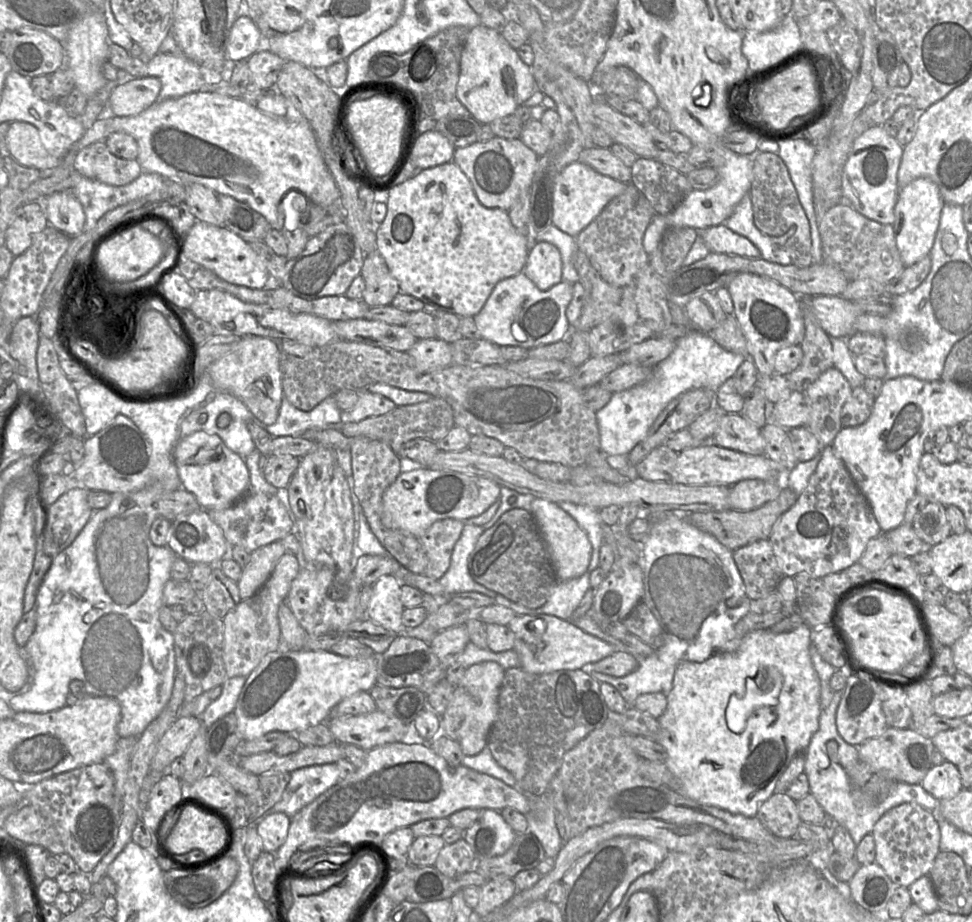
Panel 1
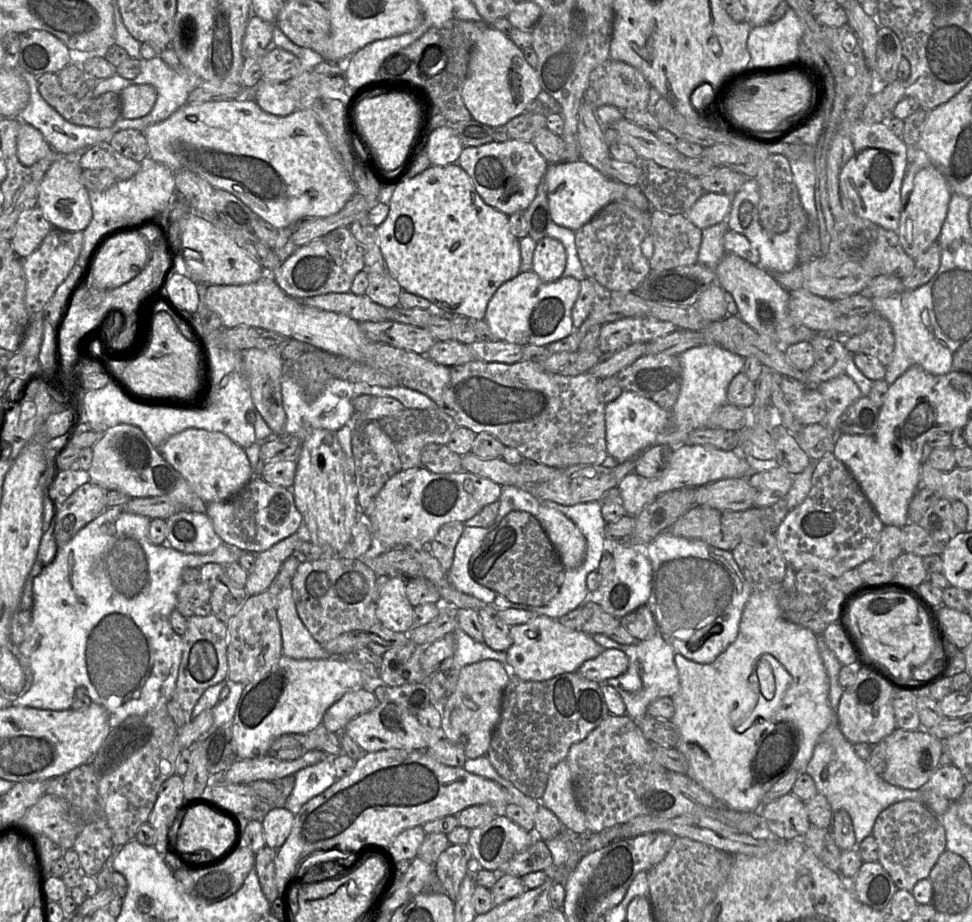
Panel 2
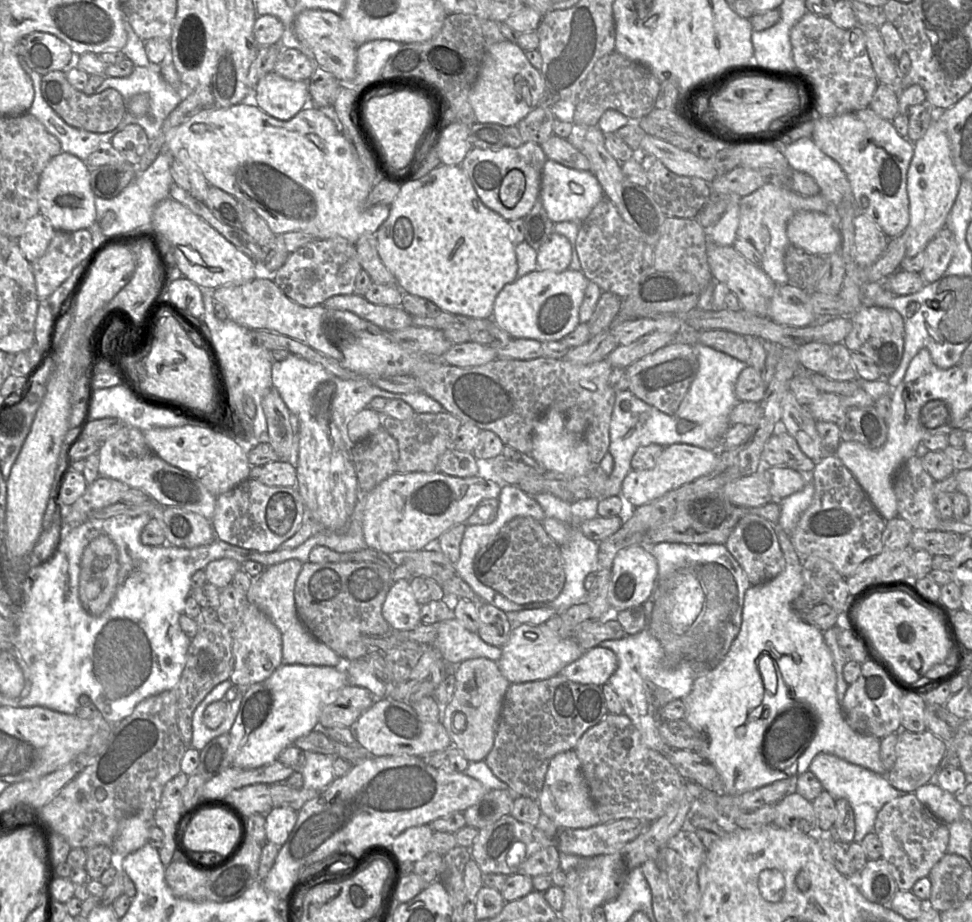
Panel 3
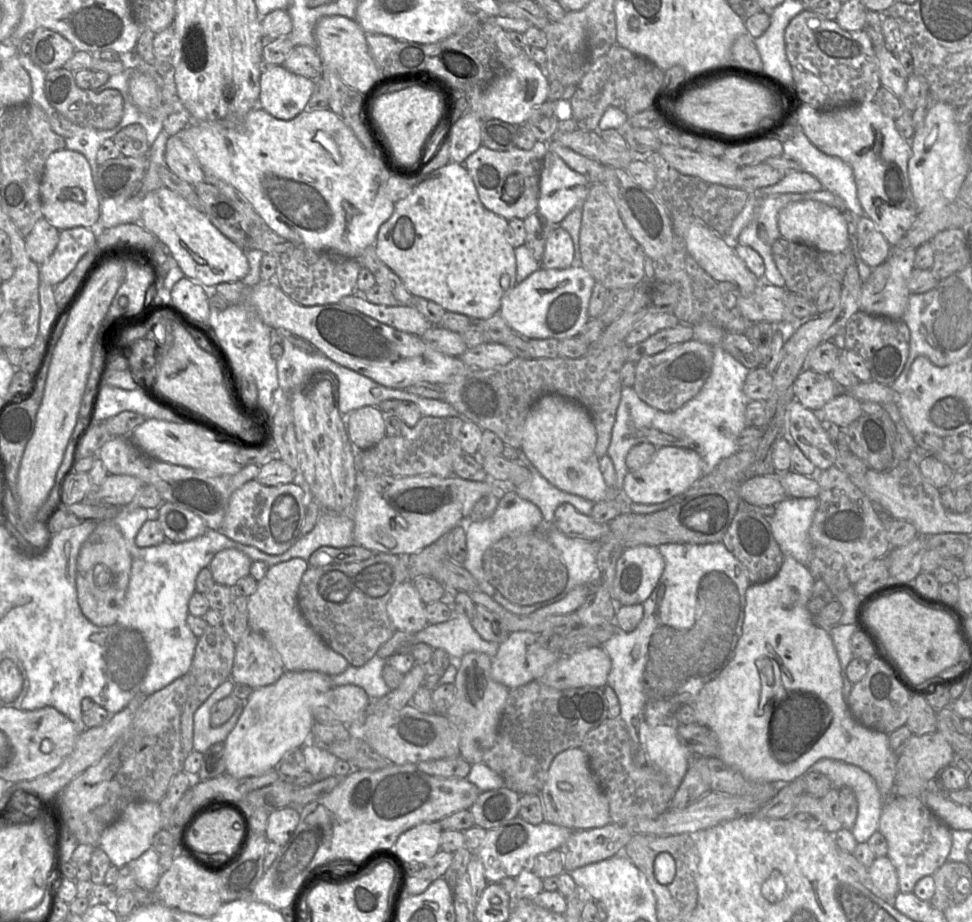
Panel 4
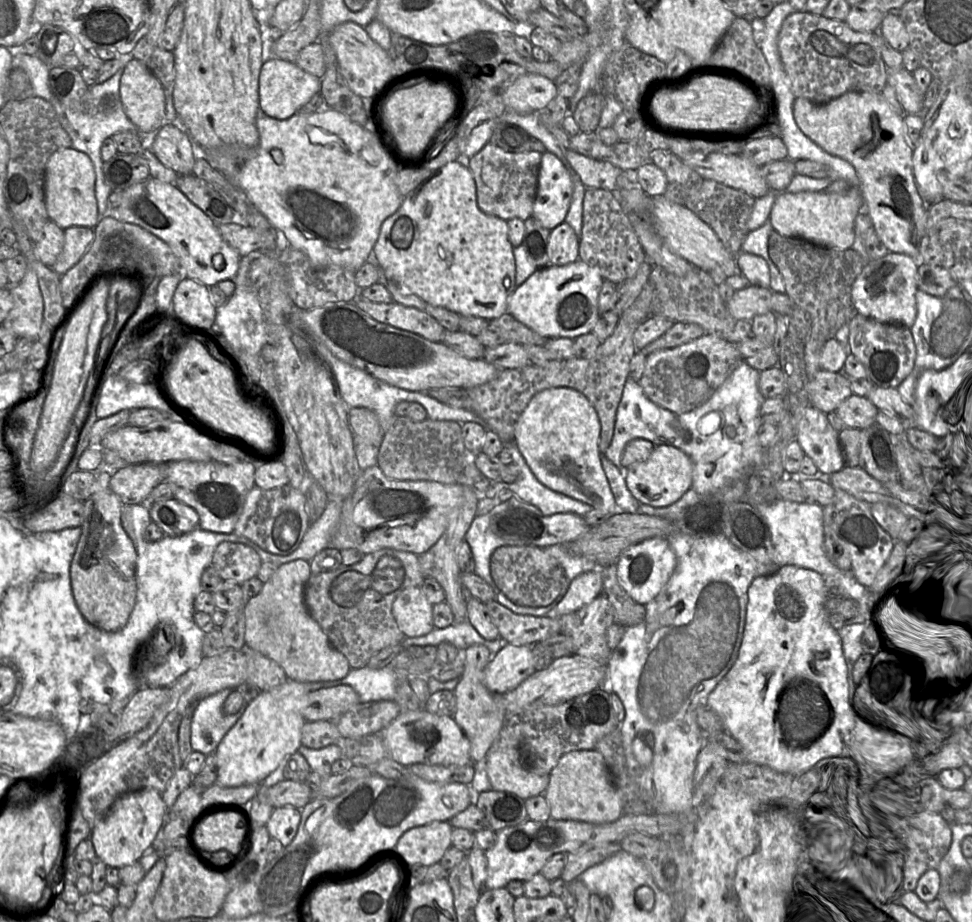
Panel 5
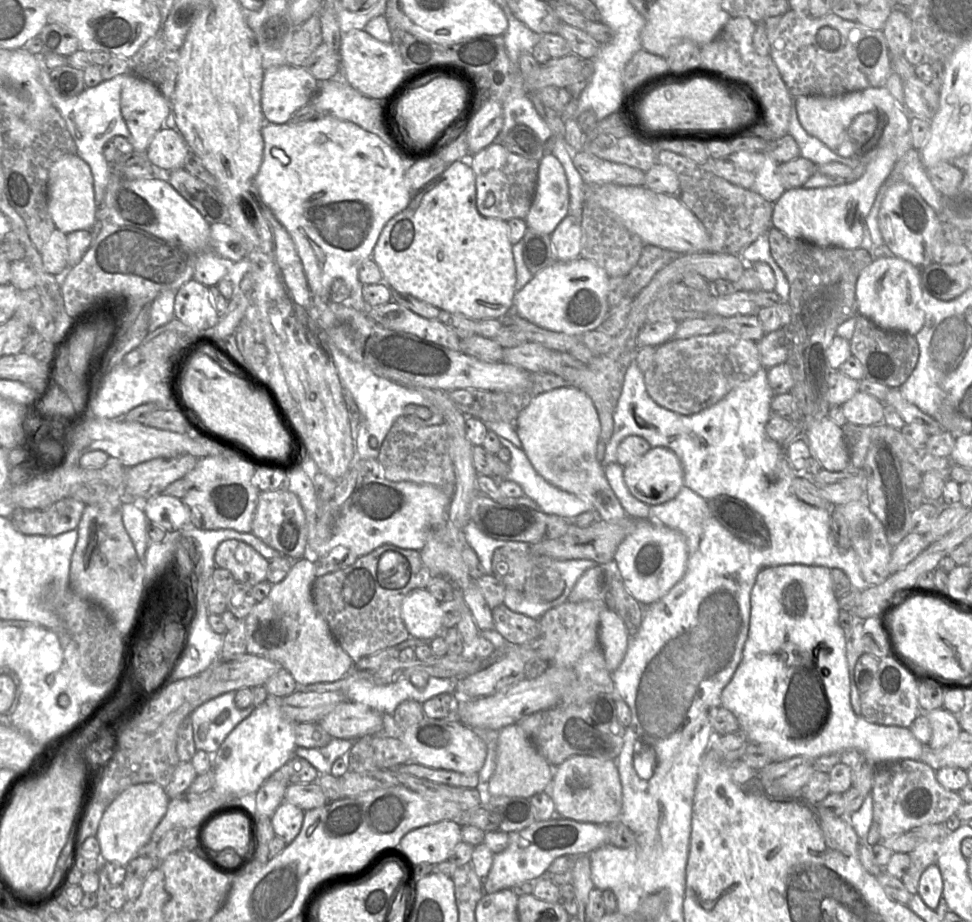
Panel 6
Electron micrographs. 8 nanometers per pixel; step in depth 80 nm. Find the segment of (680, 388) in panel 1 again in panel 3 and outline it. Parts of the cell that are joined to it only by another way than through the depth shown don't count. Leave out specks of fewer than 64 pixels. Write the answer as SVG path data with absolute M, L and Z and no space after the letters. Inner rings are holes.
M694 345L698 358L698 372L678 409L673 414L665 414L635 396L630 390L617 393L610 422L610 445L608 452L613 456L614 469L603 490L603 497L617 496L621 492L624 478L632 470L631 459L639 447L657 444L663 447L673 444L689 444L707 450L718 451L719 439L731 426L729 414L739 402L735 394L735 384L746 363L704 345Z

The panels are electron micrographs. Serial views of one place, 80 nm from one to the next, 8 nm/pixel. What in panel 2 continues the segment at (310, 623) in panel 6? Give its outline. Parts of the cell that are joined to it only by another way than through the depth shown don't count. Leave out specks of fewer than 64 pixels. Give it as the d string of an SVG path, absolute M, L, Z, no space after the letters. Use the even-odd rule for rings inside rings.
M291 585L277 595L276 614L282 635L282 653L293 659L323 659L330 657L323 646L307 630L296 610Z

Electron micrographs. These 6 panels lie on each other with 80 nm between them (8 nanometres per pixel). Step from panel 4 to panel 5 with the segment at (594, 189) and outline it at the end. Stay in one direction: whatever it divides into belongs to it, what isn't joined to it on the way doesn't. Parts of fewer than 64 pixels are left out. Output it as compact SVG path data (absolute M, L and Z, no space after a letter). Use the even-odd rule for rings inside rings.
M586 188L583 199L579 259L596 268L603 279L617 285L635 276L641 264L647 259L616 193L601 188Z

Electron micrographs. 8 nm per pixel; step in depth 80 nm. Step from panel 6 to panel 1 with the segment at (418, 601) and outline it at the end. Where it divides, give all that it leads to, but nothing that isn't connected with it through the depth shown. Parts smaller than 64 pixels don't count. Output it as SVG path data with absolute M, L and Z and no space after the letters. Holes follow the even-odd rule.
M384 575L373 585L367 607L368 619L390 632L404 629L402 613L404 606L400 600L402 583L394 575Z

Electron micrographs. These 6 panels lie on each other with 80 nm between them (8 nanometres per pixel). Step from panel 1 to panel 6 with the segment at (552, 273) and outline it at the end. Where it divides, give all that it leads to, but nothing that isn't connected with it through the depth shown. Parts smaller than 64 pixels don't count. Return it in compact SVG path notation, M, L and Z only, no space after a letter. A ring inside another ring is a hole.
M568 214L550 235L555 261L569 262L580 257L582 228L578 219Z

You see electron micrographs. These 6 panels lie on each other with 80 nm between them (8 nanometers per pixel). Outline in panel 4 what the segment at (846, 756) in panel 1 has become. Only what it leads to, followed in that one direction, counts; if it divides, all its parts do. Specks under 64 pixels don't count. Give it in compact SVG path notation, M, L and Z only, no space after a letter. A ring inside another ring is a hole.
M829 758L817 761L809 771L826 775L833 788L840 790L850 787L854 791L858 812L851 832L858 843L867 842L878 830L884 807L883 798L873 777L856 765Z

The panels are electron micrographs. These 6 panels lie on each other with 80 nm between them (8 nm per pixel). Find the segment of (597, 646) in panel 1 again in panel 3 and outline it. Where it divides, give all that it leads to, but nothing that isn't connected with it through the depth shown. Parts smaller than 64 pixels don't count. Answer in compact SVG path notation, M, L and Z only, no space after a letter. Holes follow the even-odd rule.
M545 623L537 626L514 625L507 643L501 649L502 655L497 662L501 673L510 683L543 680L555 676L586 651L572 637L557 636Z

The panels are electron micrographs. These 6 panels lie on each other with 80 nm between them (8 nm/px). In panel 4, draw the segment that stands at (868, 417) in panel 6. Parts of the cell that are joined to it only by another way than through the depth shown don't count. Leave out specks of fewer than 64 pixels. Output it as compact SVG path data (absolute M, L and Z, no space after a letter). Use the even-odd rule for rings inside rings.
M842 392L827 402L816 413L822 420L828 420L840 427L846 427L862 415L861 402L852 395Z

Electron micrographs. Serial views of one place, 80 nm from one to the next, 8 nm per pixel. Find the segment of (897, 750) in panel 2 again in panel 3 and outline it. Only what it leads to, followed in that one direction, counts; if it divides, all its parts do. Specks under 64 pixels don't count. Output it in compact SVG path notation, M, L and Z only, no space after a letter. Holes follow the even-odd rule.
M900 730L896 743L896 761L887 772L889 783L904 793L928 784L947 751L947 742L926 730L913 733Z

